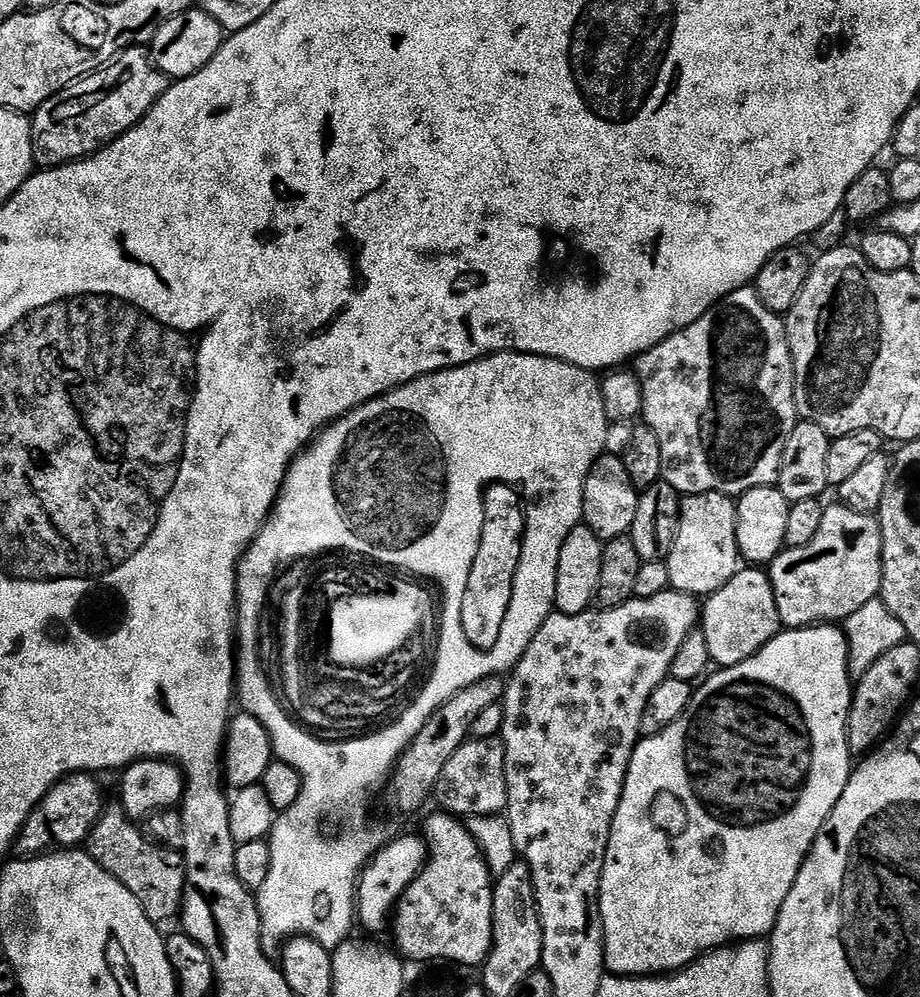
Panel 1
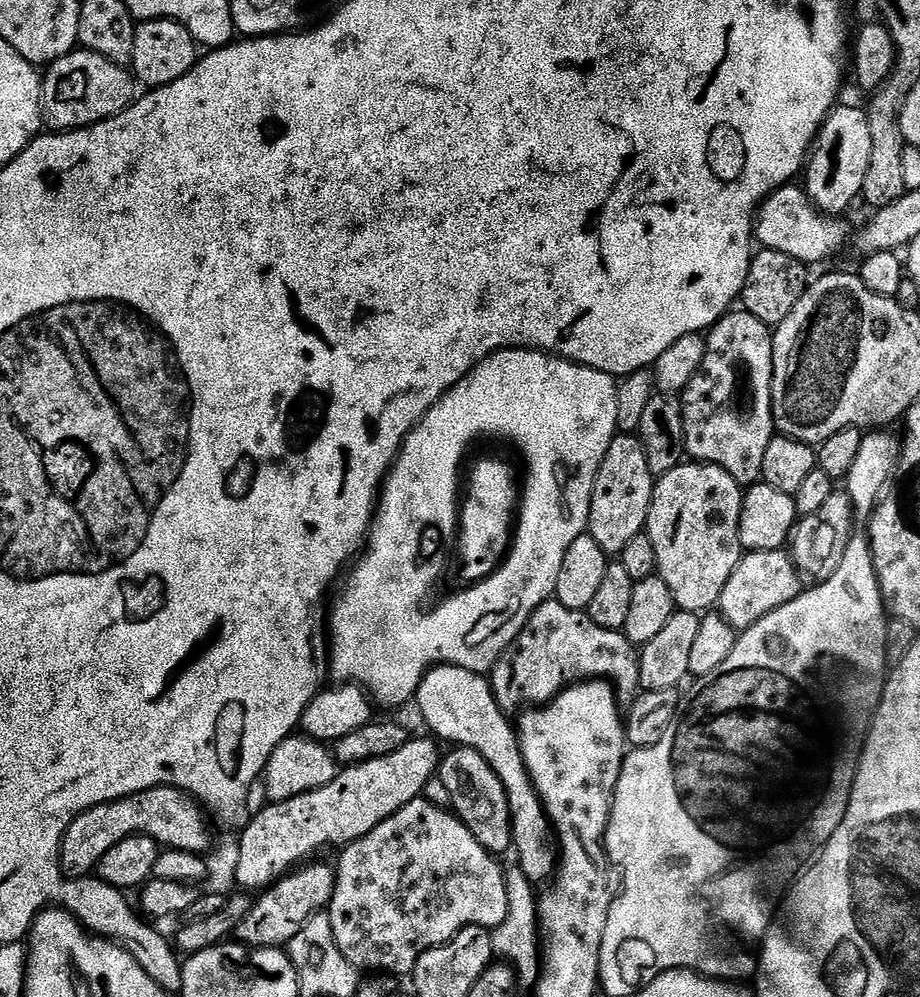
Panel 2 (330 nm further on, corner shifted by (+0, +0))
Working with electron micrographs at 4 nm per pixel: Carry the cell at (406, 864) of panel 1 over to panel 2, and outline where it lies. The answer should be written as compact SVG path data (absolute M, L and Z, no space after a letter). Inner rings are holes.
M421 798L412 800L403 808L395 812L390 819L383 820L370 834L366 834L361 840L355 840L354 843L347 845L340 856L340 865L335 865L336 889L332 895L332 901L328 904L326 915L330 918L330 926L334 930L334 942L338 950L346 958L348 964L353 964L361 973L364 974L387 974L393 978L411 977L414 966L426 950L437 948L443 944L448 944L454 937L462 931L463 928L478 926L489 930L497 928L506 918L508 909L508 895L506 894L506 875L505 869L500 869L500 864L493 853L488 852L480 843L459 816L451 811L437 808L431 799Z

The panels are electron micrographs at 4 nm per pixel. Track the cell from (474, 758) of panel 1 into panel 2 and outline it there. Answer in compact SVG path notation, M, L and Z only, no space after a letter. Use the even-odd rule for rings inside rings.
M459 746L451 749L452 753L441 759L438 769L438 780L444 783L443 791L448 797L451 811L459 816L460 821L478 838L478 842L484 849L493 854L500 852L511 853L514 845L512 843L512 815L506 798L506 790L494 774L494 770L482 758L480 752L473 748L462 748Z

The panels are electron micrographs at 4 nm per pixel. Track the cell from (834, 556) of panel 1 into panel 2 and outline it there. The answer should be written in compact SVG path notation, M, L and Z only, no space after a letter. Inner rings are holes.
M787 551L748 552L741 555L734 574L726 582L720 595L718 611L727 618L732 627L743 630L754 626L766 614L786 606L802 591L802 577L796 571L792 557Z

